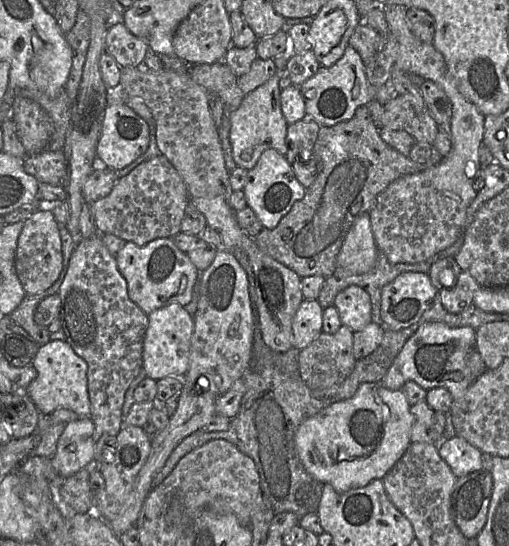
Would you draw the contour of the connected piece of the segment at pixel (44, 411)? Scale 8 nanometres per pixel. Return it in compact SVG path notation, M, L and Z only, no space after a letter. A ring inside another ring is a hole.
M53 340L40 345L33 365L37 371L37 376L25 388L25 392L41 415L50 415L58 409L67 408L74 411L79 417L90 416L88 365L83 358L75 353L68 342Z

